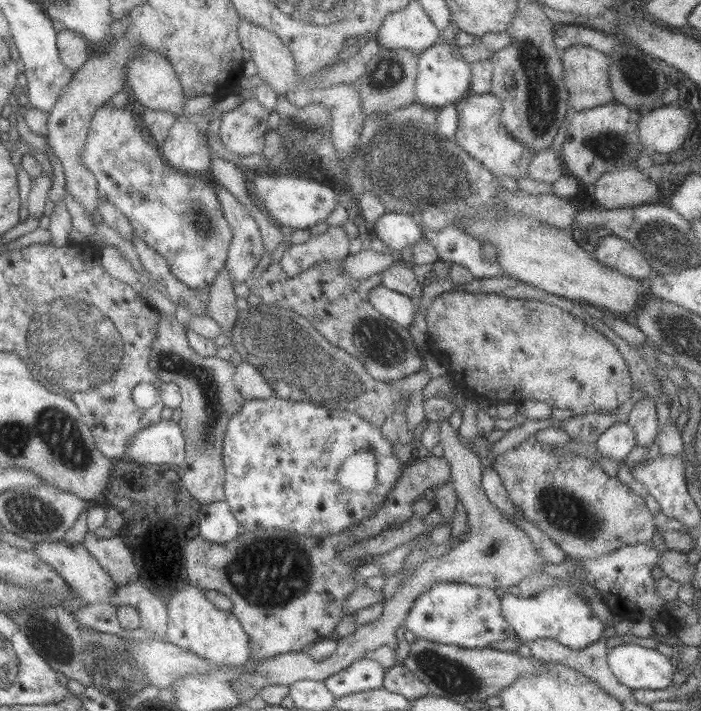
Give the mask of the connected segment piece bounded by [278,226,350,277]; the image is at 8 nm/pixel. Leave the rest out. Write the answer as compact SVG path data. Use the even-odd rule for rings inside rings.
M329 226L325 233L310 235L304 243L289 246L278 263L282 272L293 277L317 262L341 262L349 254L349 240L343 227Z

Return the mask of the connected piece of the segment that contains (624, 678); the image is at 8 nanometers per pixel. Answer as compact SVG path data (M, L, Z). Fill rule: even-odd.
M632 643L616 645L608 649L606 663L611 674L617 678L617 681L631 690L667 688L667 686L672 685L671 678L675 674L675 670L680 669L676 662L670 658L669 651L659 647L649 649Z

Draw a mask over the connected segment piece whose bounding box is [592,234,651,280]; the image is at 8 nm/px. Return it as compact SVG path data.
M613 234L602 238L592 253L601 264L629 278L647 278L651 268L643 255L627 240Z

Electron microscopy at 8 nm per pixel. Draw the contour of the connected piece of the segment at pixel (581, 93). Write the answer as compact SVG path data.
M573 44L559 53L564 72L564 85L568 92L568 106L580 111L613 102L613 93L609 82L609 60L605 53L585 46Z

